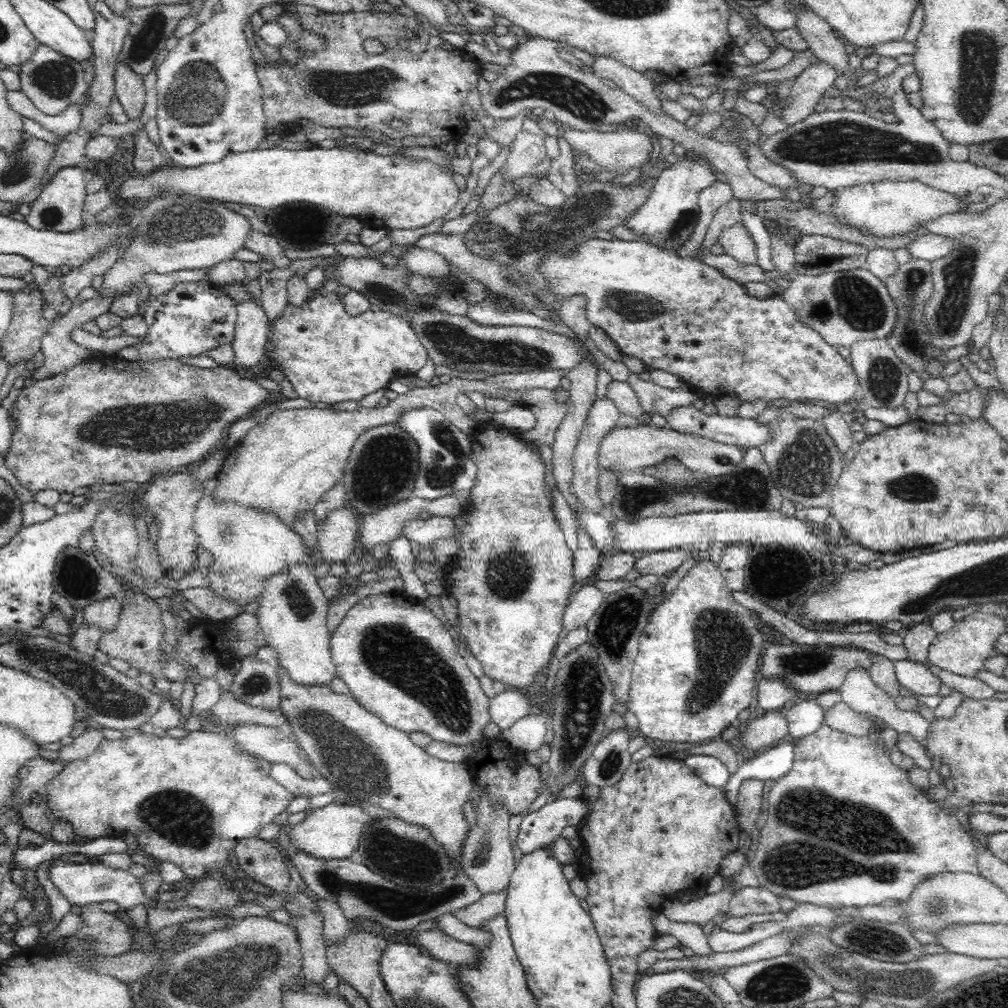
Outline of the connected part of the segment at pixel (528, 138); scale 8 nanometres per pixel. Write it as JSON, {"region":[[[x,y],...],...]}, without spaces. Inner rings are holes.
{"region":[[[523,127],[511,142],[510,154],[502,169],[504,182],[513,184],[515,180],[526,177],[546,157],[542,136],[528,132]]]}

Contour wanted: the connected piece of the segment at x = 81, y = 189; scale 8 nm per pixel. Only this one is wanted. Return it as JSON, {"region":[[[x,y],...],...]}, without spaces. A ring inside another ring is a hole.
{"region":[[[83,165],[60,170],[54,179],[34,195],[34,200],[30,204],[30,214],[26,216],[28,226],[34,230],[58,233],[72,233],[82,227],[83,203],[87,197],[87,180],[88,173]]]}

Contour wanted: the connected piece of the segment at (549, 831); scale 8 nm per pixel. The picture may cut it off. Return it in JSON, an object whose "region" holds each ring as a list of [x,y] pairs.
{"region":[[[560,798],[547,804],[541,800],[518,824],[517,845],[524,855],[547,848],[566,826],[577,826],[585,815],[582,799]]]}

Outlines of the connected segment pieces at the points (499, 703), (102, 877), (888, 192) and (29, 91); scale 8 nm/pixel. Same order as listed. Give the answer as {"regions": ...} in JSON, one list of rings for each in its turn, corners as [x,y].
{"regions":[[[[514,689],[500,692],[488,700],[489,722],[503,733],[517,720],[530,715],[531,708],[524,691]]],[[[55,860],[50,865],[48,876],[60,894],[71,902],[71,906],[84,906],[90,903],[116,902],[120,911],[128,911],[149,898],[143,892],[141,881],[130,871],[111,868],[100,862],[83,861],[80,863]]],[[[909,181],[909,182],[878,182],[877,184],[864,184],[859,185],[853,188],[846,188],[841,189],[840,191],[834,192],[836,195],[836,200],[834,201],[834,204],[832,204],[832,207],[830,207],[830,211],[832,211],[832,214],[835,214],[837,218],[845,218],[845,222],[847,224],[852,224],[853,226],[856,226],[857,228],[864,227],[864,229],[867,229],[868,232],[874,232],[877,234],[877,236],[882,236],[883,238],[888,238],[888,236],[896,236],[896,235],[904,235],[909,234],[910,232],[916,231],[916,229],[922,228],[920,227],[920,224],[924,224],[924,222],[928,222],[928,220],[932,220],[932,218],[938,218],[938,216],[944,216],[944,214],[950,214],[950,213],[963,213],[963,214],[982,214],[984,215],[985,212],[981,213],[971,213],[971,209],[966,202],[963,202],[960,199],[960,196],[955,196],[951,193],[943,193],[938,191],[937,189],[934,189],[930,187],[928,184],[918,183],[916,181]]],[[[43,44],[38,45],[24,64],[18,65],[18,90],[46,116],[58,116],[72,104],[80,104],[85,98],[87,82],[84,79],[82,64],[69,58],[59,56]]]]}

